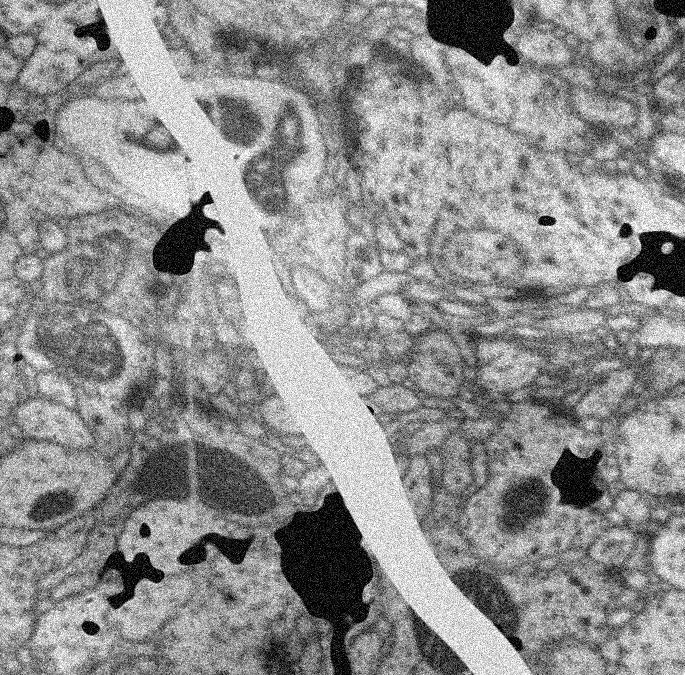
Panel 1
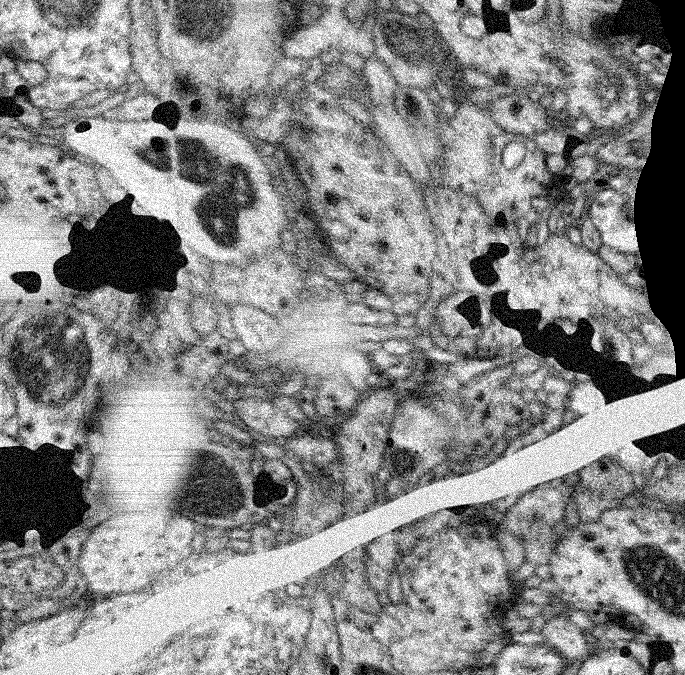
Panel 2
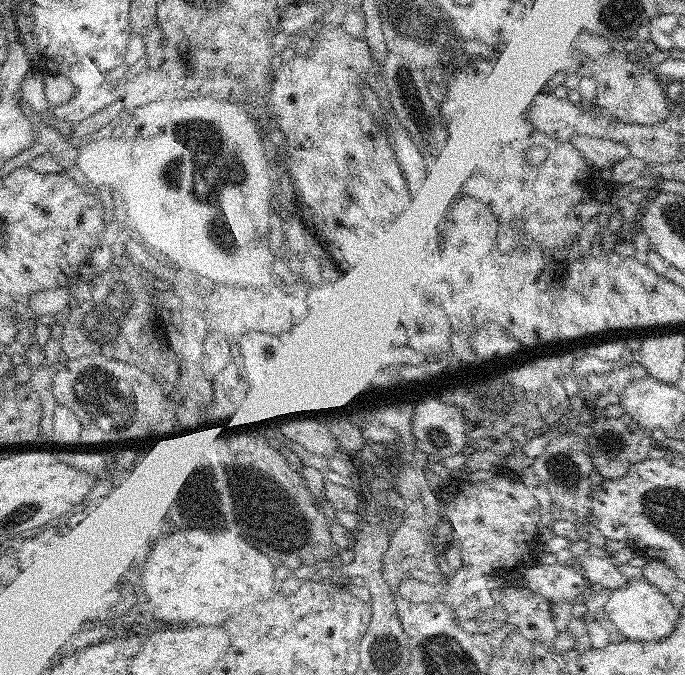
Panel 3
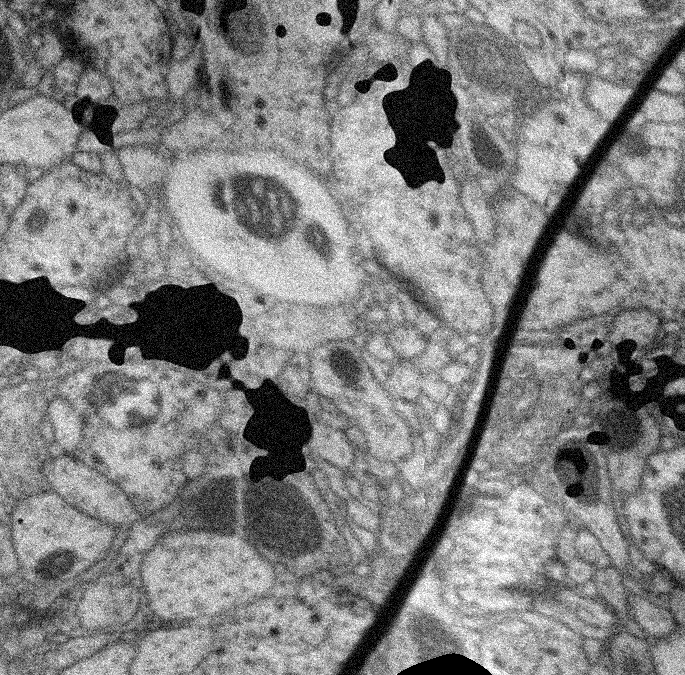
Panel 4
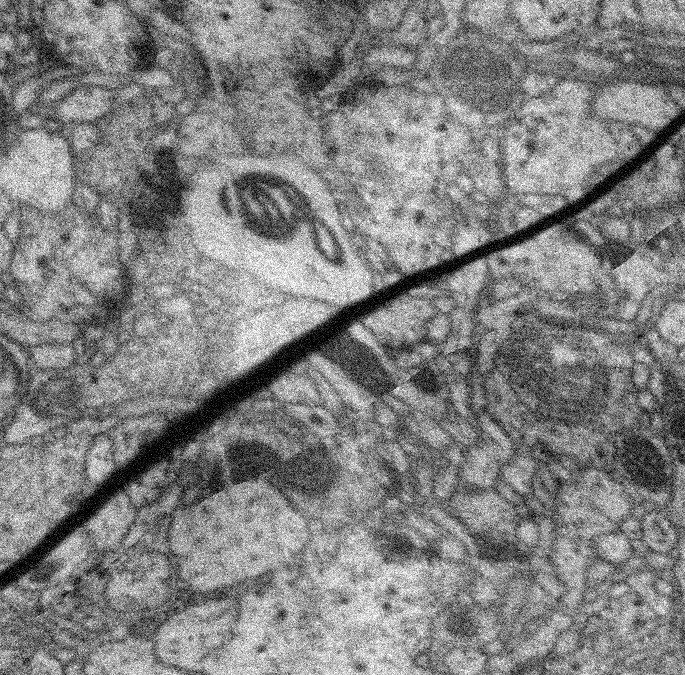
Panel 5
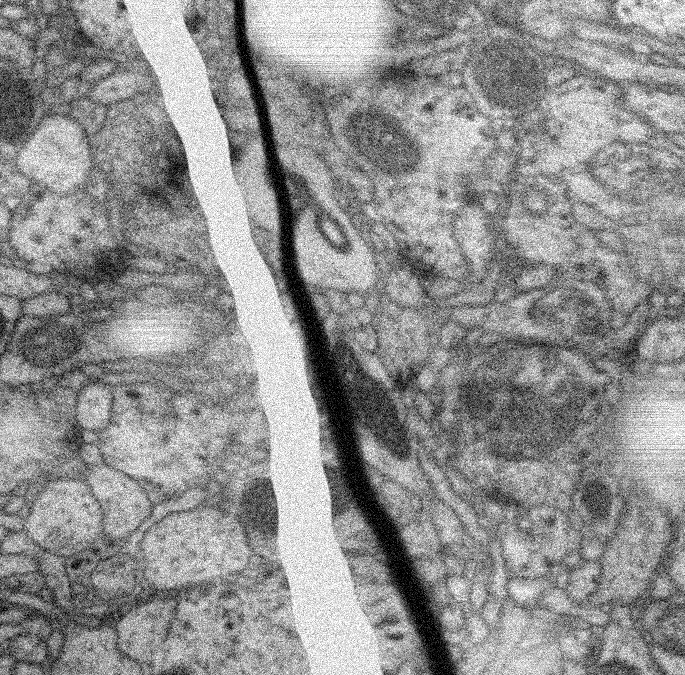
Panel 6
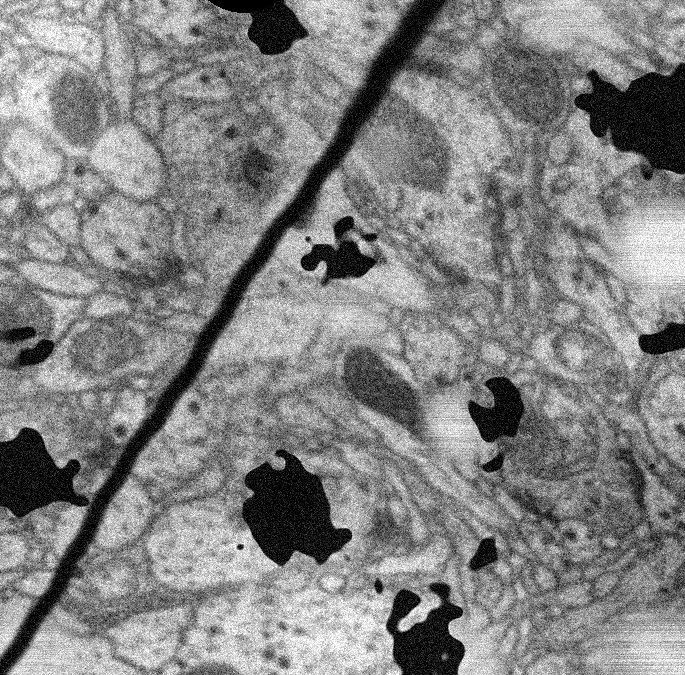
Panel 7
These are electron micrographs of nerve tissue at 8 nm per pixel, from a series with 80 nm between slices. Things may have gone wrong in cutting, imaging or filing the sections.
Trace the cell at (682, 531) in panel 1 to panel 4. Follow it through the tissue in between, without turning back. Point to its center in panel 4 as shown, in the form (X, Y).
(684, 661)

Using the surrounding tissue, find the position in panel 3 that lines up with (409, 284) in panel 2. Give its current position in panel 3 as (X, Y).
(417, 310)

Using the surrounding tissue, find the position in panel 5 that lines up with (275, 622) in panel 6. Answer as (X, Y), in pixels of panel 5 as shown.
(367, 599)

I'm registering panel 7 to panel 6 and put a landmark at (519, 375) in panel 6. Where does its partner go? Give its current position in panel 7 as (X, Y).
(546, 407)

